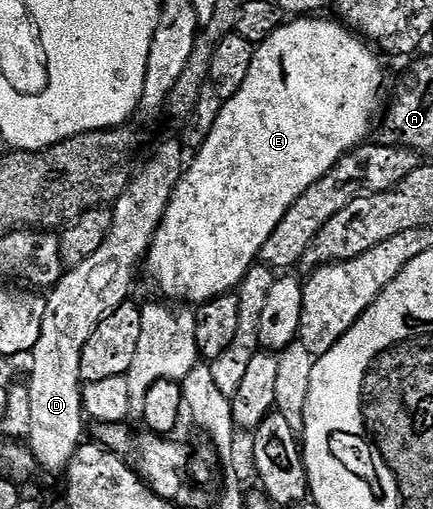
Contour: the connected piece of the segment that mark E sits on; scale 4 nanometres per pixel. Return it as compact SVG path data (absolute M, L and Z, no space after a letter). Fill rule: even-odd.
M326 17L291 18L283 22L276 33L272 33L272 37L255 46L252 65L248 68L248 77L244 77L244 85L240 85L240 93L223 102L220 117L216 117L216 125L212 125L212 133L208 133L208 141L204 141L202 148L191 158L194 160L191 163L189 160L188 166L183 170L182 180L172 193L162 224L158 226L158 232L150 242L150 249L144 260L145 270L146 267L150 270L155 285L167 295L163 295L167 300L181 301L186 305L201 305L218 295L231 294L246 276L248 269L255 266L256 260L261 256L264 241L272 237L284 213L288 213L294 202L305 191L312 189L312 185L316 185L316 181L328 174L346 154L355 151L371 138L370 126L373 123L375 126L376 116L379 114L378 98L382 95L382 63L378 60L379 52L363 36L351 31L337 18L322 18Z

